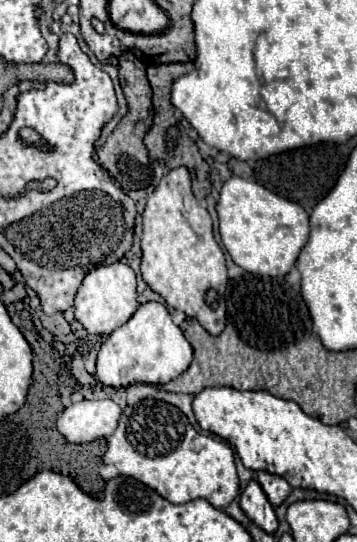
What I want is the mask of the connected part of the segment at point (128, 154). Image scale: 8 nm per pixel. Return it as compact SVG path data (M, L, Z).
M122 54L120 56L120 84L124 90L124 96L128 100L128 114L122 118L122 122L118 124L118 128L108 136L108 140L104 142L102 148L96 150L96 162L106 168L110 172L110 176L128 192L128 190L140 190L140 188L148 188L152 182L152 166L150 166L150 158L148 158L148 150L144 146L144 134L150 130L152 126L152 90L150 84L146 80L146 66L142 60L138 60L134 54Z

